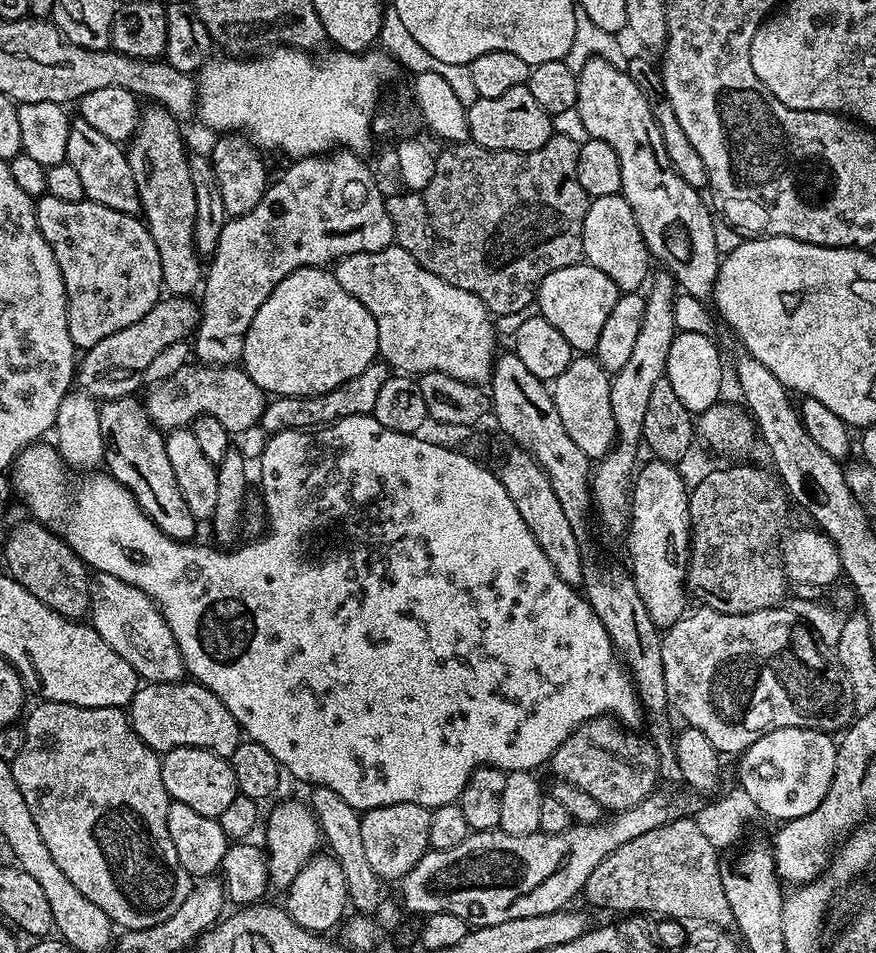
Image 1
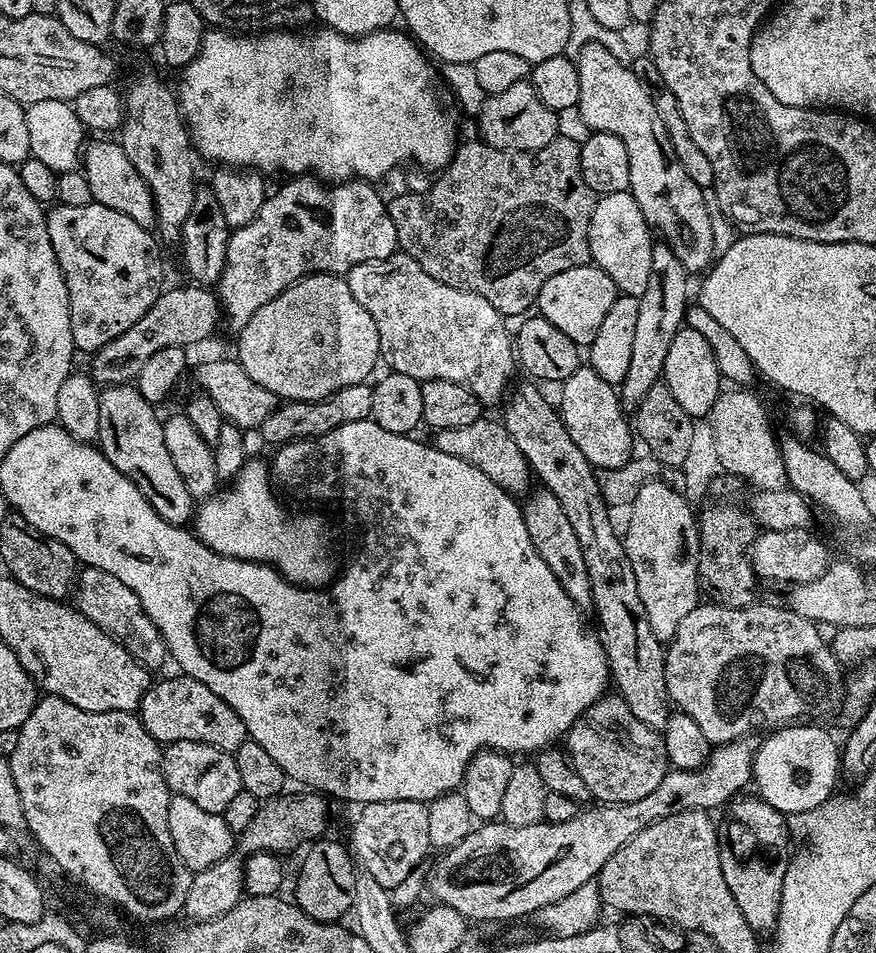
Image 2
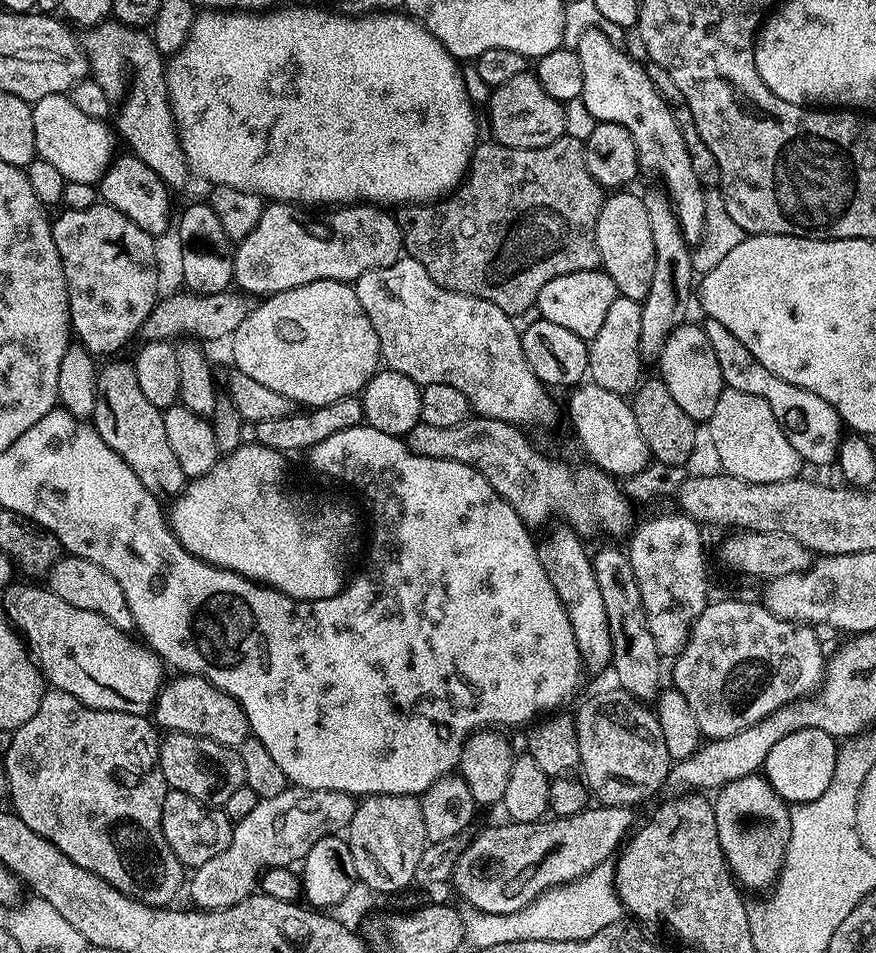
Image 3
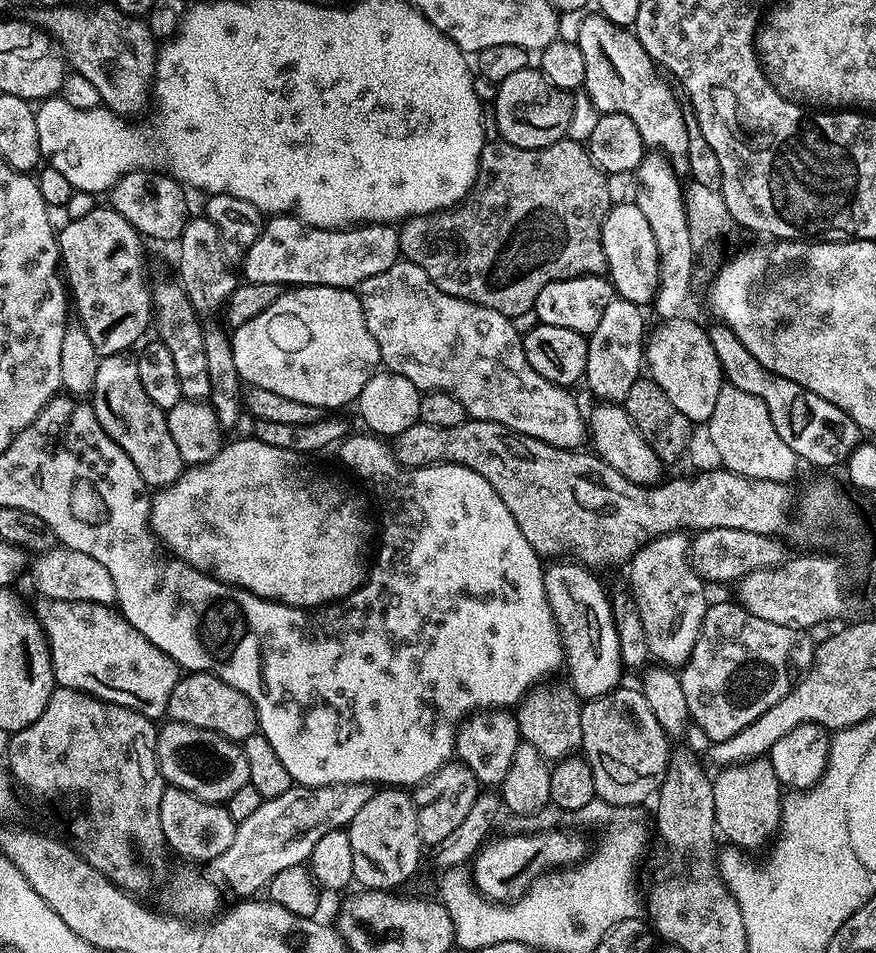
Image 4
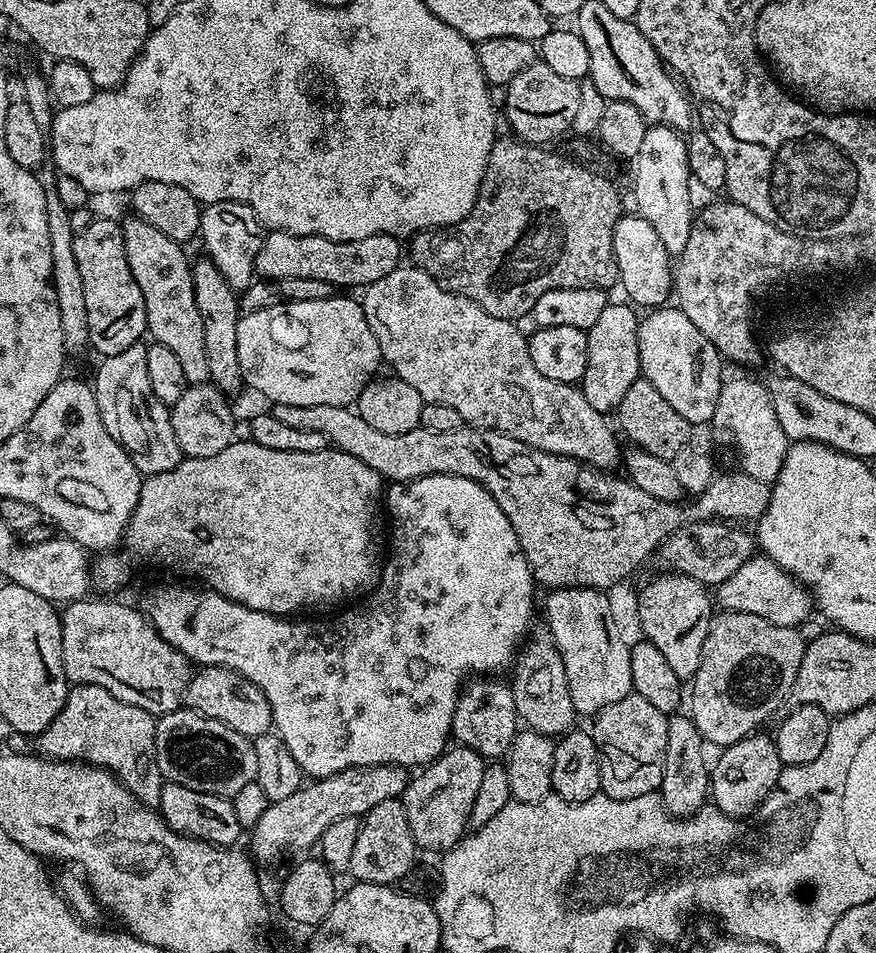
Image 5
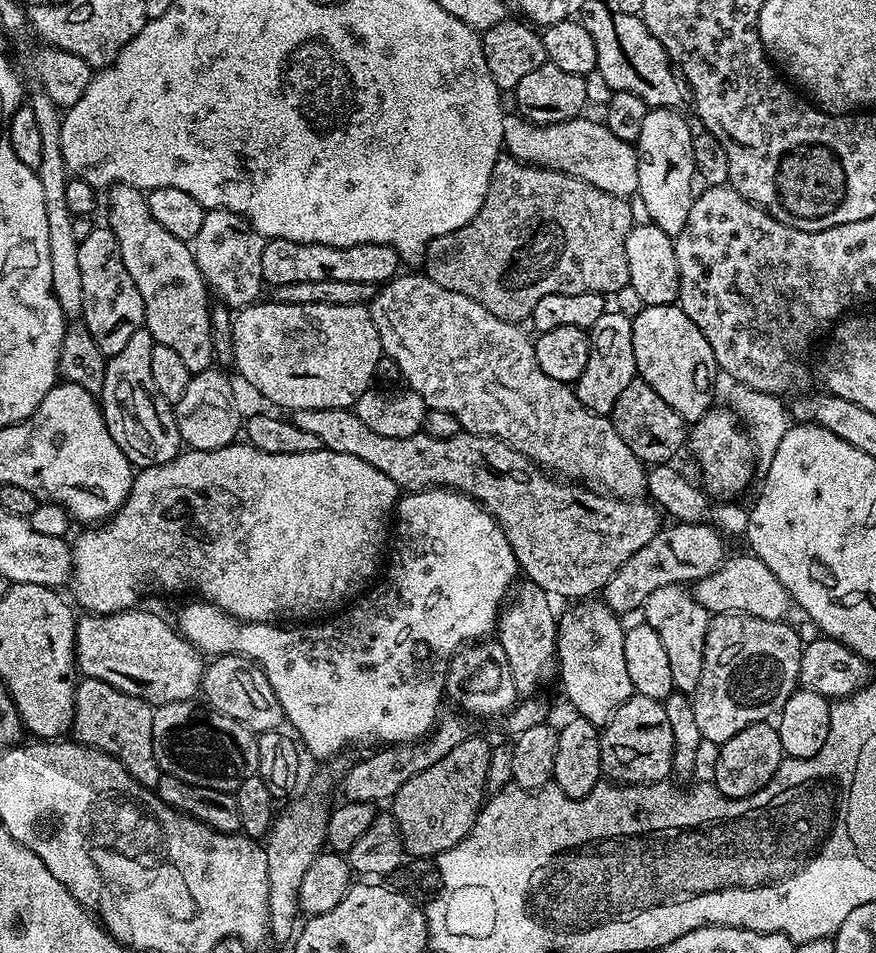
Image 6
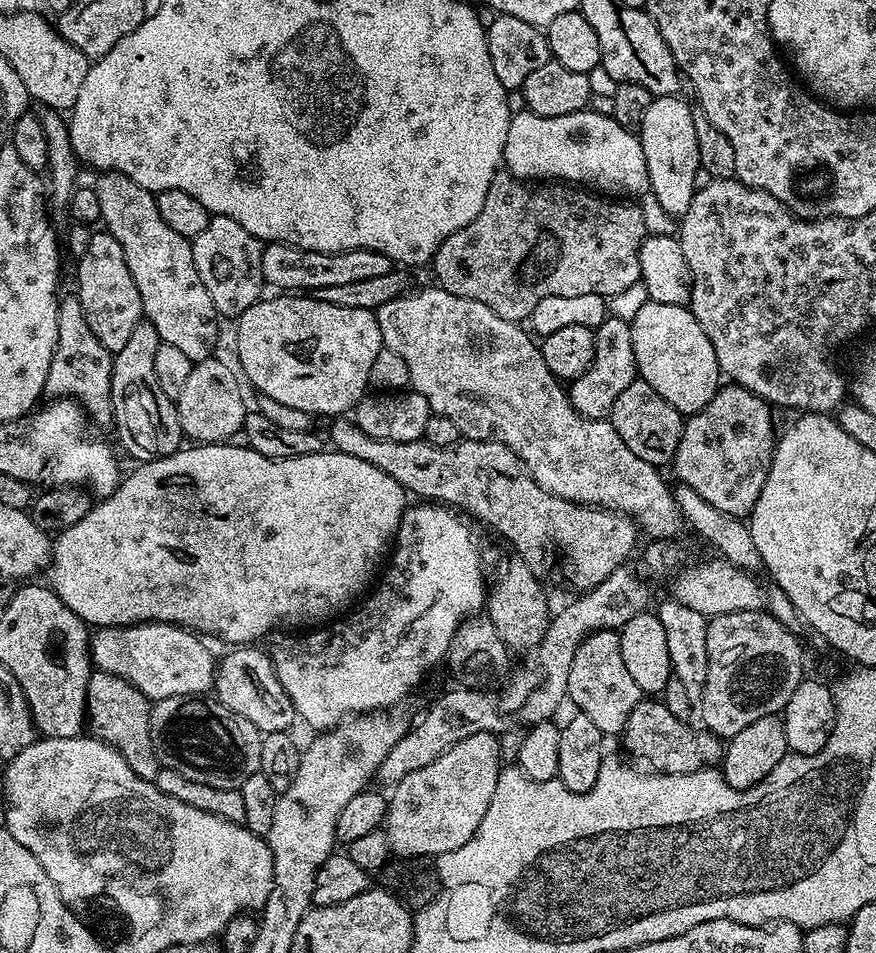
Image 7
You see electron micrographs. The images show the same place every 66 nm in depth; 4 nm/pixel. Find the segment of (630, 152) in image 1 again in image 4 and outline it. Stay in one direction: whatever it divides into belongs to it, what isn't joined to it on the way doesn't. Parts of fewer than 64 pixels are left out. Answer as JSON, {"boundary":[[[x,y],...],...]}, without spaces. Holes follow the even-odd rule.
{"boundary":[[[586,14],[582,18],[582,26],[578,26],[576,45],[582,50],[582,59],[586,62],[586,78],[583,91],[588,92],[597,113],[618,112],[626,114],[633,119],[634,126],[642,134],[645,145],[649,149],[665,153],[672,161],[672,168],[678,174],[687,173],[688,170],[688,139],[686,138],[686,122],[684,121],[684,108],[676,101],[672,88],[663,80],[665,77],[658,71],[655,60],[646,54],[642,42],[638,42],[635,31],[620,28],[610,22],[605,16],[599,14]]]}

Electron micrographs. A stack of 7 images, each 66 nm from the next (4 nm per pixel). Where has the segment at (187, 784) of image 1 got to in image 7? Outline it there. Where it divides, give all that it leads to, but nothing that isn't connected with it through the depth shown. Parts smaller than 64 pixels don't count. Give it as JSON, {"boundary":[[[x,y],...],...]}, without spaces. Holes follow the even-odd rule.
{"boundary":[[[179,696],[153,703],[150,714],[150,738],[154,742],[156,757],[160,759],[161,768],[178,770],[178,774],[194,778],[194,782],[206,782],[206,786],[219,788],[239,788],[250,774],[260,770],[262,734],[254,726],[254,722],[246,722],[242,714],[234,714],[234,710],[209,700],[199,696]]]}

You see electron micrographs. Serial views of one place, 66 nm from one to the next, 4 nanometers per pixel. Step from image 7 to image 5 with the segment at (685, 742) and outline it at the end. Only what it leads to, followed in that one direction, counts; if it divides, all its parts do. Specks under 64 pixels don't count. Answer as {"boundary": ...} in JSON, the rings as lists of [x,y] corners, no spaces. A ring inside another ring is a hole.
{"boundary":[[[633,694],[622,698],[622,702],[614,702],[614,706],[606,706],[606,710],[599,712],[591,724],[590,731],[600,751],[601,789],[615,800],[629,800],[647,792],[656,792],[662,782],[668,716],[654,710],[654,706],[646,702],[646,698]]]}

